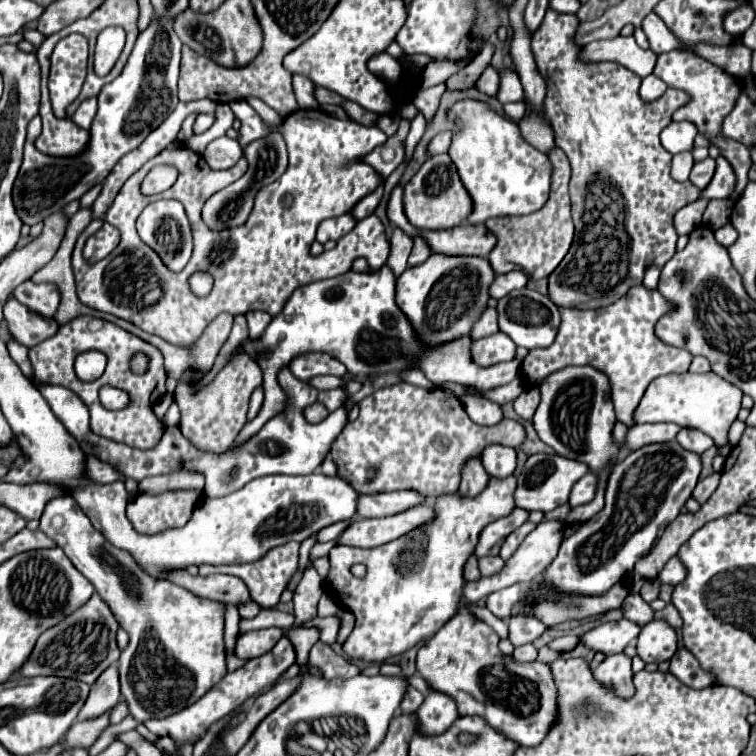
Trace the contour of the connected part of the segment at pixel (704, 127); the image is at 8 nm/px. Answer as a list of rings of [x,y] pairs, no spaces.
[[[685,49],[661,53],[657,59],[657,71],[653,73],[657,73],[657,77],[663,79],[669,87],[681,87],[691,95],[691,101],[673,113],[673,121],[689,121],[703,137],[719,139],[723,119],[735,107],[735,101],[741,93],[739,79]]]

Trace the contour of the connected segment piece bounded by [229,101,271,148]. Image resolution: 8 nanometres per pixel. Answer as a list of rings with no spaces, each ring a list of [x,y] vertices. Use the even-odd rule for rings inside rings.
[[[232,101],[229,103],[235,117],[239,117],[241,127],[239,139],[242,148],[245,148],[253,140],[265,137],[271,127],[265,123],[246,101]]]

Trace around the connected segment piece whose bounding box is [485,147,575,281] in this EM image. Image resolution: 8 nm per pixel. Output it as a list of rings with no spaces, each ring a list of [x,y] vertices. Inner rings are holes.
[[[553,147],[549,151],[549,159],[553,163],[553,185],[551,185],[551,197],[543,209],[529,215],[521,215],[521,217],[519,215],[493,217],[485,221],[485,227],[497,237],[497,245],[487,257],[497,275],[509,273],[513,269],[521,269],[525,275],[529,275],[535,281],[549,277],[571,247],[573,231],[575,231],[571,221],[571,203],[569,203],[569,191],[567,191],[571,167],[565,153],[559,147]]]

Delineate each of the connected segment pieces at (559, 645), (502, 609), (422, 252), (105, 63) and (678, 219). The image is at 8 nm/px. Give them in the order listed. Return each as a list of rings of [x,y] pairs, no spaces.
[[[565,635],[565,637],[559,637],[559,639],[553,639],[547,647],[557,651],[557,653],[567,653],[567,651],[573,651],[577,647],[579,639],[577,637],[571,637],[571,635]]]
[[[517,583],[517,585],[511,585],[511,587],[505,587],[501,591],[495,591],[493,595],[487,597],[485,601],[485,607],[499,619],[505,619],[505,617],[511,617],[513,615],[513,609],[515,609],[515,603],[517,599],[521,597],[521,591],[525,589],[525,585]]]
[[[415,237],[415,239],[413,239],[413,251],[411,251],[411,257],[409,257],[409,265],[411,265],[411,267],[421,265],[429,255],[431,255],[429,245],[425,245],[425,241],[423,241],[421,237]]]
[[[107,27],[97,37],[97,49],[95,49],[95,73],[99,77],[105,77],[115,61],[119,59],[125,45],[125,31],[121,27]]]
[[[699,197],[697,201],[685,205],[683,209],[677,211],[677,215],[675,215],[675,229],[677,229],[679,235],[689,235],[693,231],[693,227],[699,227],[701,215],[703,215],[707,203],[709,203],[709,199]]]

